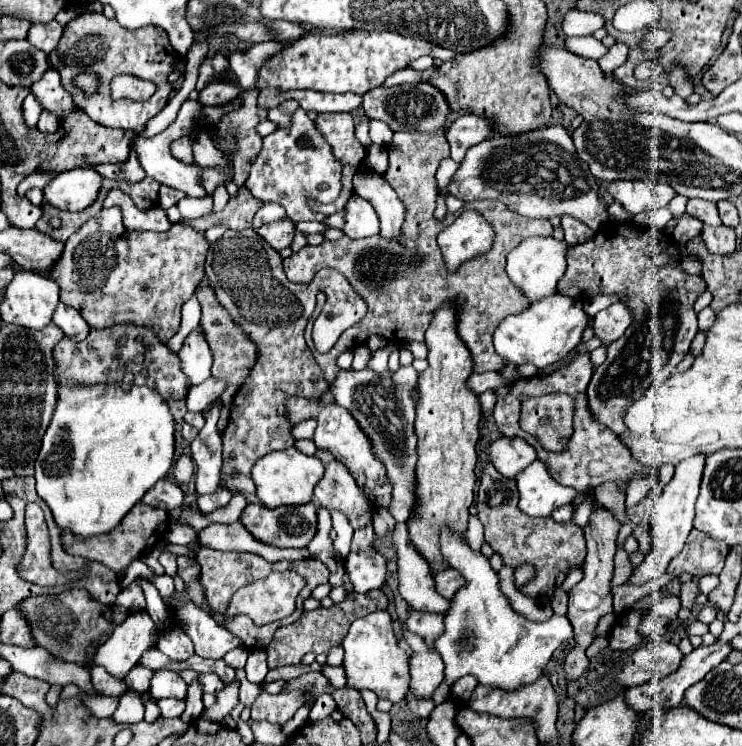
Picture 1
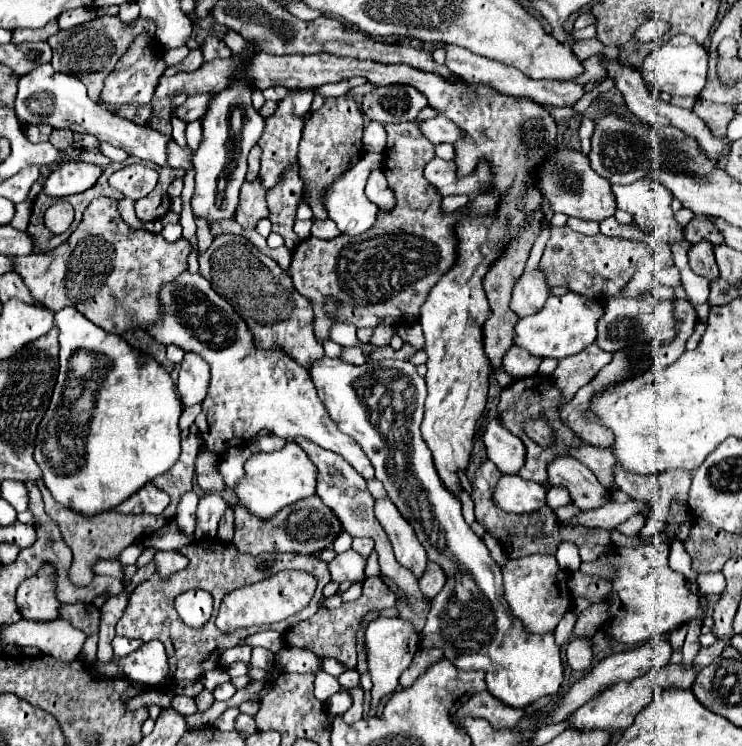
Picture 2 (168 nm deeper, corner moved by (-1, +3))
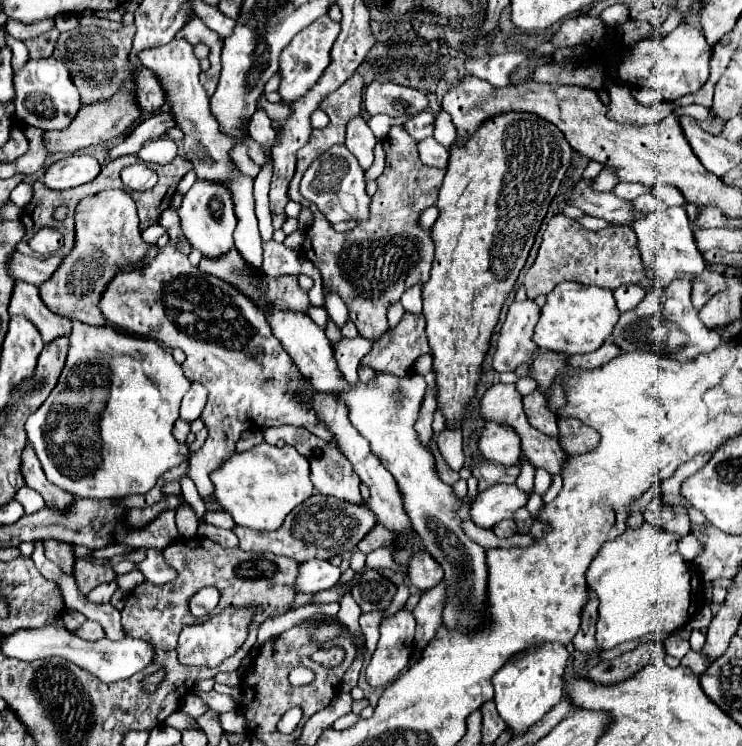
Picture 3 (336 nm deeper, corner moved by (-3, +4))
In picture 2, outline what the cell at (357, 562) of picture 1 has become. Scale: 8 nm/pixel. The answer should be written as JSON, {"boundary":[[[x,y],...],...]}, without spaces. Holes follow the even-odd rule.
{"boundary":[[[347,550],[343,554],[337,554],[331,562],[327,562],[331,582],[363,582],[363,570],[365,570],[365,558],[355,554],[353,550]]]}

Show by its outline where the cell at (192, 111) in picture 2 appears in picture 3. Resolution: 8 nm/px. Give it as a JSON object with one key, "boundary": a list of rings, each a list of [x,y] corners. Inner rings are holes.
{"boundary":[[[157,111],[157,113],[153,113],[151,117],[147,117],[145,121],[141,121],[125,141],[117,143],[117,145],[111,149],[109,157],[121,157],[121,155],[137,153],[145,141],[163,137],[163,135],[167,133],[167,129],[171,129],[171,127],[177,127],[175,117],[173,117],[169,111],[167,111],[167,113]]]}

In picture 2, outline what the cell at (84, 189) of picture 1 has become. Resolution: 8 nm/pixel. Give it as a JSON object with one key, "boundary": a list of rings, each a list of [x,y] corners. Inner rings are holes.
{"boundary":[[[63,162],[45,180],[43,192],[51,198],[63,198],[89,190],[101,176],[101,168],[89,162]]]}

